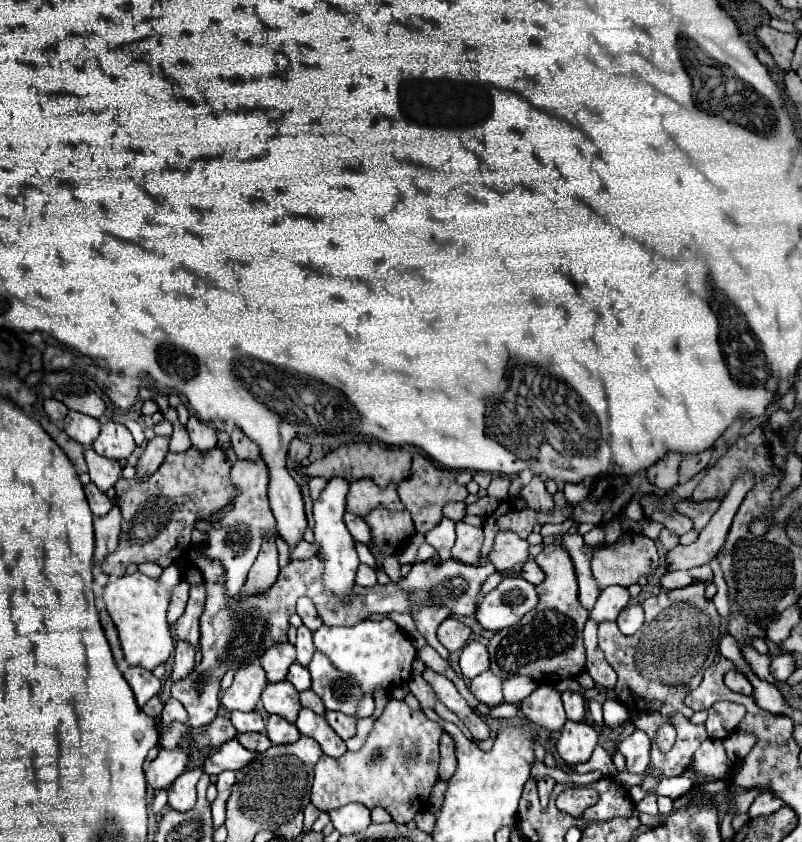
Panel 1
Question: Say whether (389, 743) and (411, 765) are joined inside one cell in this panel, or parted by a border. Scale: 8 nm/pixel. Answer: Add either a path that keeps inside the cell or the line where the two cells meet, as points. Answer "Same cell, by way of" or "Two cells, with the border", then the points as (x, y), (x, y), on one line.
Same cell, by way of (400, 753)

